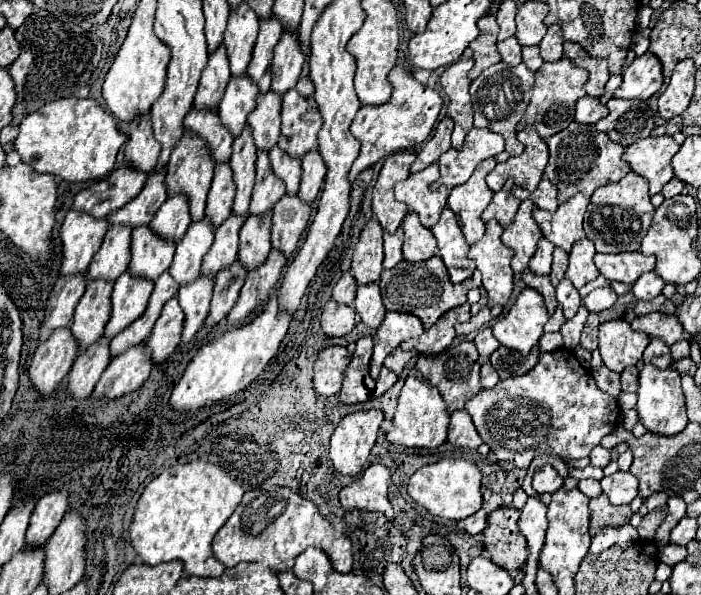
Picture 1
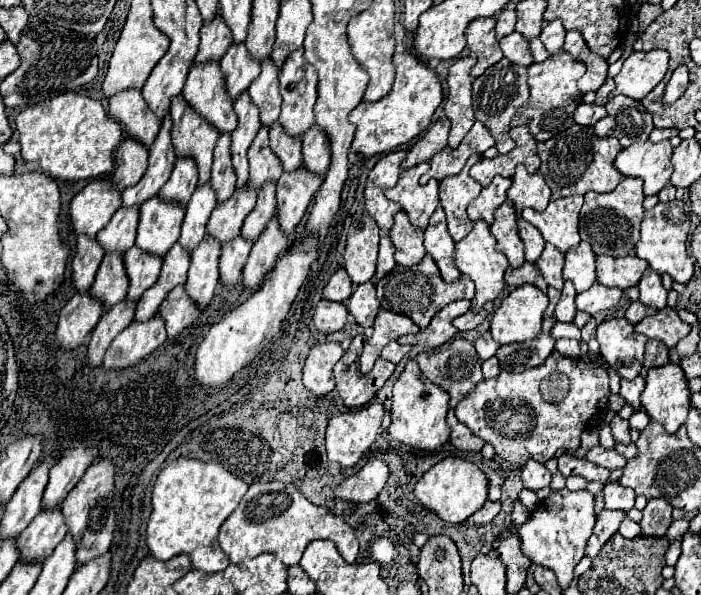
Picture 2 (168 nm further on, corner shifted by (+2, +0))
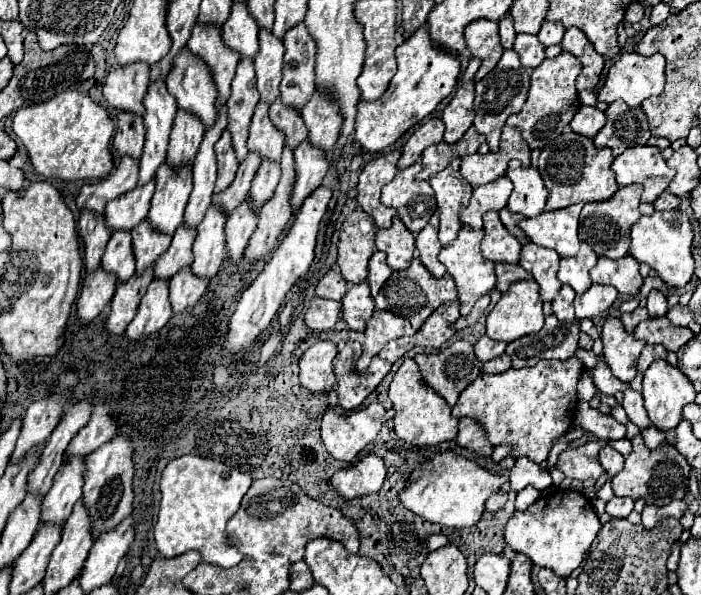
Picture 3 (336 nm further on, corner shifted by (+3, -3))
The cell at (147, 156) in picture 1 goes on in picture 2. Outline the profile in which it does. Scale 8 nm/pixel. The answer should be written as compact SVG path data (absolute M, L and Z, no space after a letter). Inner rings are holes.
M124 89L108 97L108 113L126 127L130 137L138 139L146 147L152 147L160 121L144 101L140 89Z

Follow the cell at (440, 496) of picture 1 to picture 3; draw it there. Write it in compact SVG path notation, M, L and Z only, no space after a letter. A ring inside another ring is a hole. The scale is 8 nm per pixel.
M447 450L413 470L413 474L409 476L409 486L399 494L399 498L407 510L425 518L427 522L451 528L465 528L473 526L481 518L487 498L497 492L503 482L505 480L499 474L491 474L473 460Z

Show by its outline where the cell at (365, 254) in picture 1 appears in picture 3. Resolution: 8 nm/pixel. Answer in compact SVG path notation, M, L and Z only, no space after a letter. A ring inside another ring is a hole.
M355 210L343 222L337 264L349 284L367 280L369 258L375 252L375 232L375 222L363 210Z

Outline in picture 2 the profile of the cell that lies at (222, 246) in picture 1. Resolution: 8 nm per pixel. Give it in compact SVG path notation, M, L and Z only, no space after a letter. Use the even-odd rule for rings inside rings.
M248 183L244 187L238 187L228 201L218 203L214 207L210 221L206 225L206 231L212 237L220 239L220 243L226 243L228 239L232 239L232 235L236 235L236 231L240 231L246 215L252 211L252 207L256 203L256 195L258 195L258 191L250 189Z

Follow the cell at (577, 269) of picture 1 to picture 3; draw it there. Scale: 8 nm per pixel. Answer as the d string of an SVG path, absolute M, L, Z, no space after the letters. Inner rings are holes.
M581 244L581 250L573 258L561 258L559 266L559 280L569 284L577 294L583 294L591 286L589 270L597 264L597 254L591 250L589 244Z

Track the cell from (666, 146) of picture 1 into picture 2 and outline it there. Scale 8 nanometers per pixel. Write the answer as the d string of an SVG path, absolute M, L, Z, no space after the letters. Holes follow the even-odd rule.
M668 139L660 143L632 143L618 153L618 157L614 159L614 167L624 177L644 179L644 195L656 195L668 183L674 171L670 155L672 145Z

